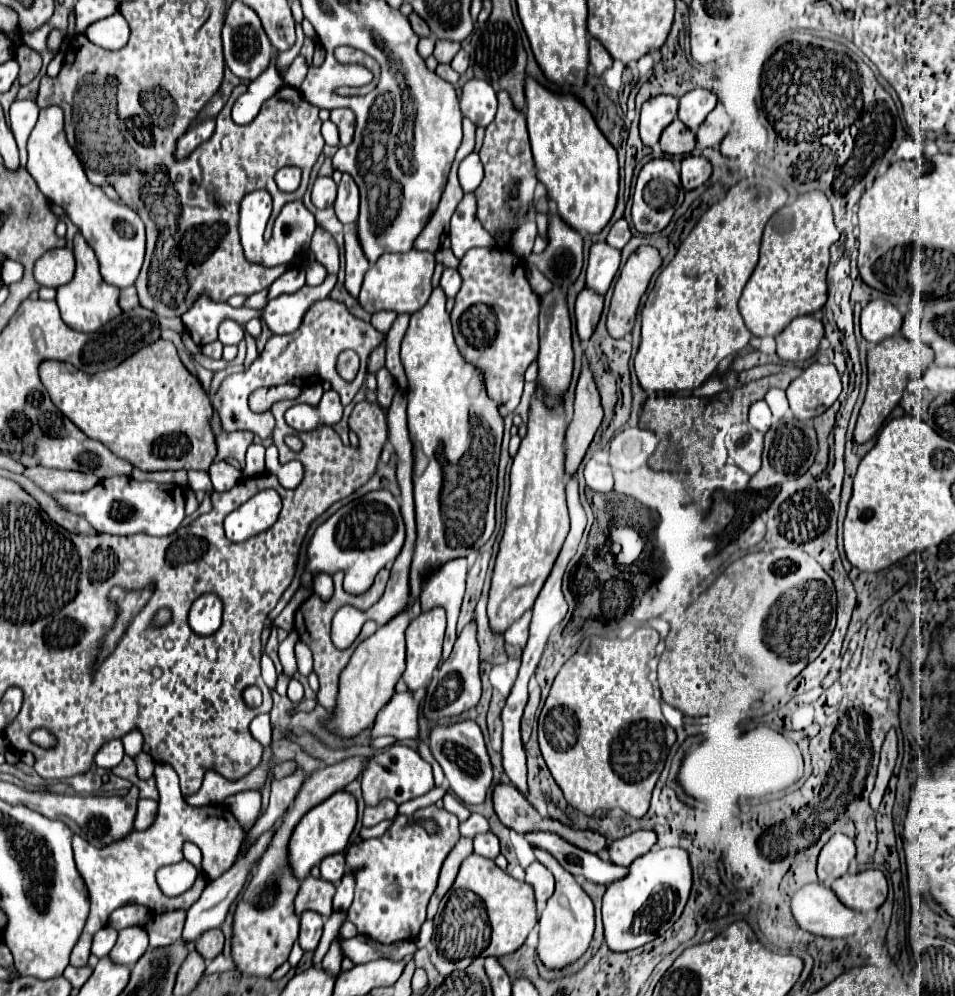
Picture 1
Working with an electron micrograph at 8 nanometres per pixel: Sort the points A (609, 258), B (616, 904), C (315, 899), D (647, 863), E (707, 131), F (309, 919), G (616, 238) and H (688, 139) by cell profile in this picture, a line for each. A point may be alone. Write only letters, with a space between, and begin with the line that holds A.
A
B D
C
E
F
G
H

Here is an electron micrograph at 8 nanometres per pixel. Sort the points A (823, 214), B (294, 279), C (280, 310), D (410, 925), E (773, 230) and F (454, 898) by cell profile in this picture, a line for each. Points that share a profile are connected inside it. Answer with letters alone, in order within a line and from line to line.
A E
B
C
D
F

